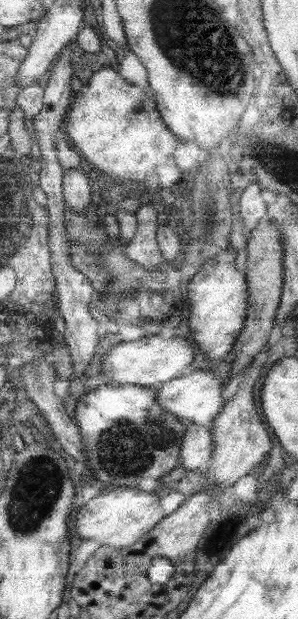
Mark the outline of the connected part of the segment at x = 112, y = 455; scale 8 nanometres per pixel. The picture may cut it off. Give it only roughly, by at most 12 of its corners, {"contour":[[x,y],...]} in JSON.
{"contour":[[103,384],[78,400],[106,490],[173,469],[208,474],[211,425],[169,413],[153,387]]}

